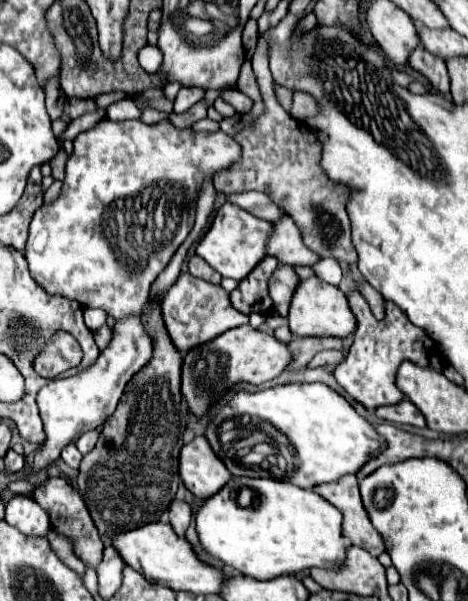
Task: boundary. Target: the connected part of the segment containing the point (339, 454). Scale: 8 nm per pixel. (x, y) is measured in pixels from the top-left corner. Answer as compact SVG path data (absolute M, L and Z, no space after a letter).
M292 382L260 392L240 390L226 400L226 406L232 412L216 412L210 416L206 426L208 442L210 428L220 428L218 424L230 416L254 416L266 420L276 430L284 432L294 446L298 466L292 474L292 482L300 488L314 488L314 484L334 482L344 474L356 474L370 456L376 456L384 448L384 440L378 436L374 426L356 414L356 410L340 394L322 382Z

